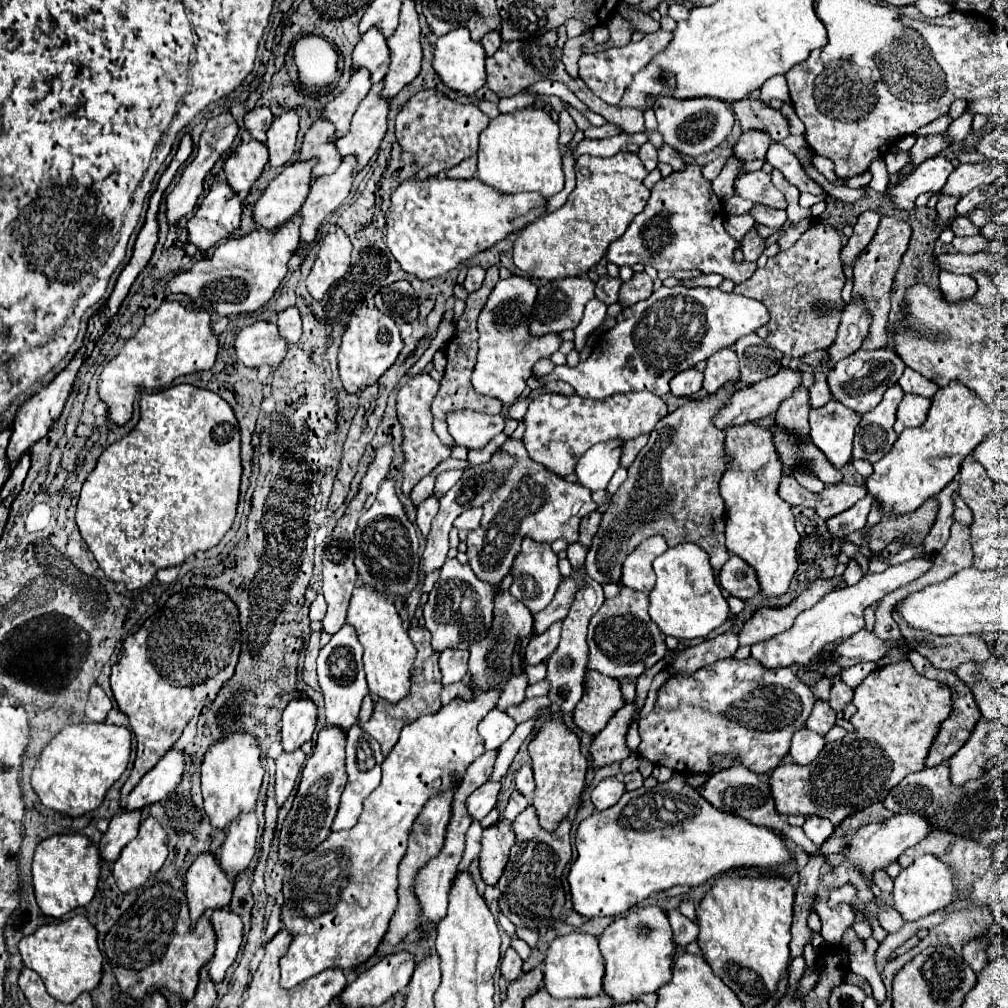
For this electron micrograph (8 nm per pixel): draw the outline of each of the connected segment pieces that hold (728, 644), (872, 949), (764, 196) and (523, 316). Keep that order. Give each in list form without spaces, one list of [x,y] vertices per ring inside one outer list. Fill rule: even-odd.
[[[728,631],[718,637],[706,639],[694,647],[688,647],[670,663],[670,669],[674,669],[672,675],[680,675],[680,673],[690,675],[690,673],[714,663],[716,659],[732,657],[736,653],[738,645],[740,645],[738,635],[734,631]]]
[[[870,937],[870,940],[865,940],[865,951],[860,954],[851,954],[849,969],[856,975],[862,975],[870,987],[872,987],[872,997],[876,999],[876,1003],[882,1003],[886,999],[886,989],[884,983],[880,979],[880,973],[875,965],[875,953],[878,948],[878,941]]]
[[[762,170],[744,173],[744,177],[738,177],[734,181],[736,195],[750,199],[754,203],[768,205],[772,209],[786,209],[784,195],[774,187],[770,181],[770,175]]]
[[[512,275],[496,283],[494,291],[484,305],[478,319],[478,357],[472,373],[472,385],[476,393],[494,397],[506,405],[512,405],[526,389],[526,379],[532,375],[532,365],[540,357],[550,357],[560,347],[558,335],[532,337],[528,333],[528,319],[536,301],[538,287],[528,277]]]

